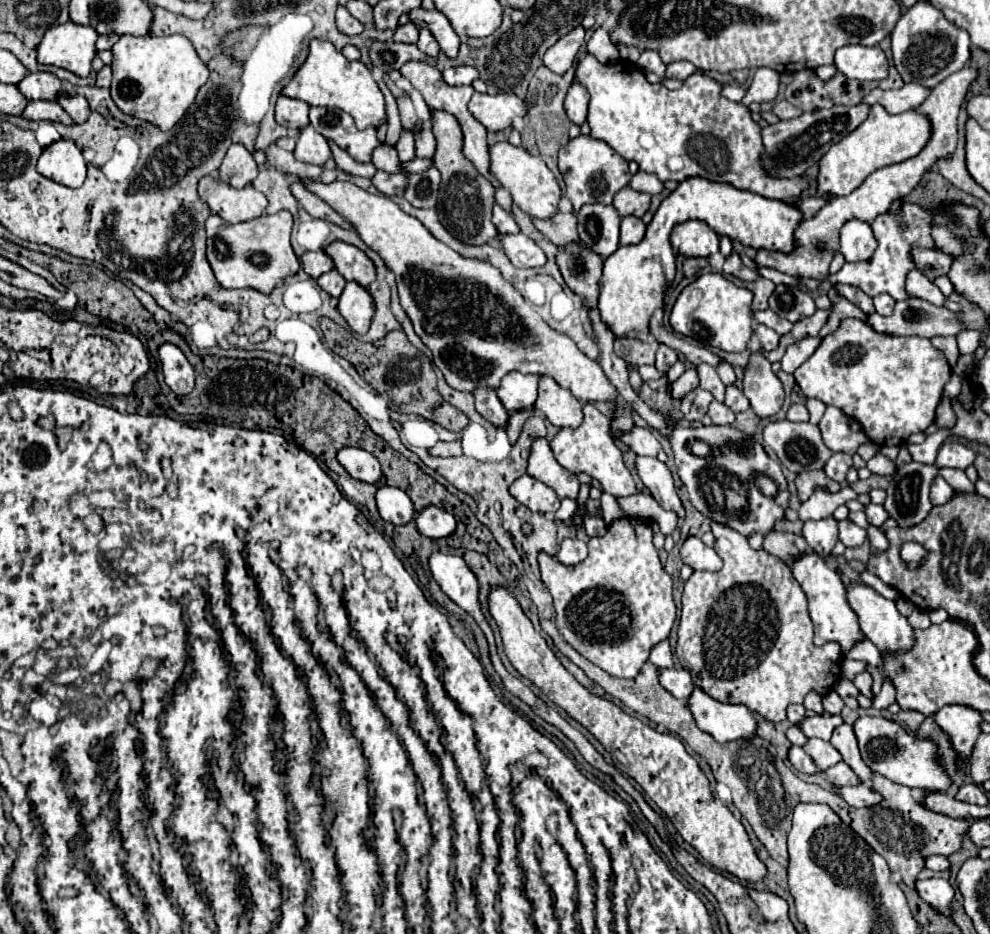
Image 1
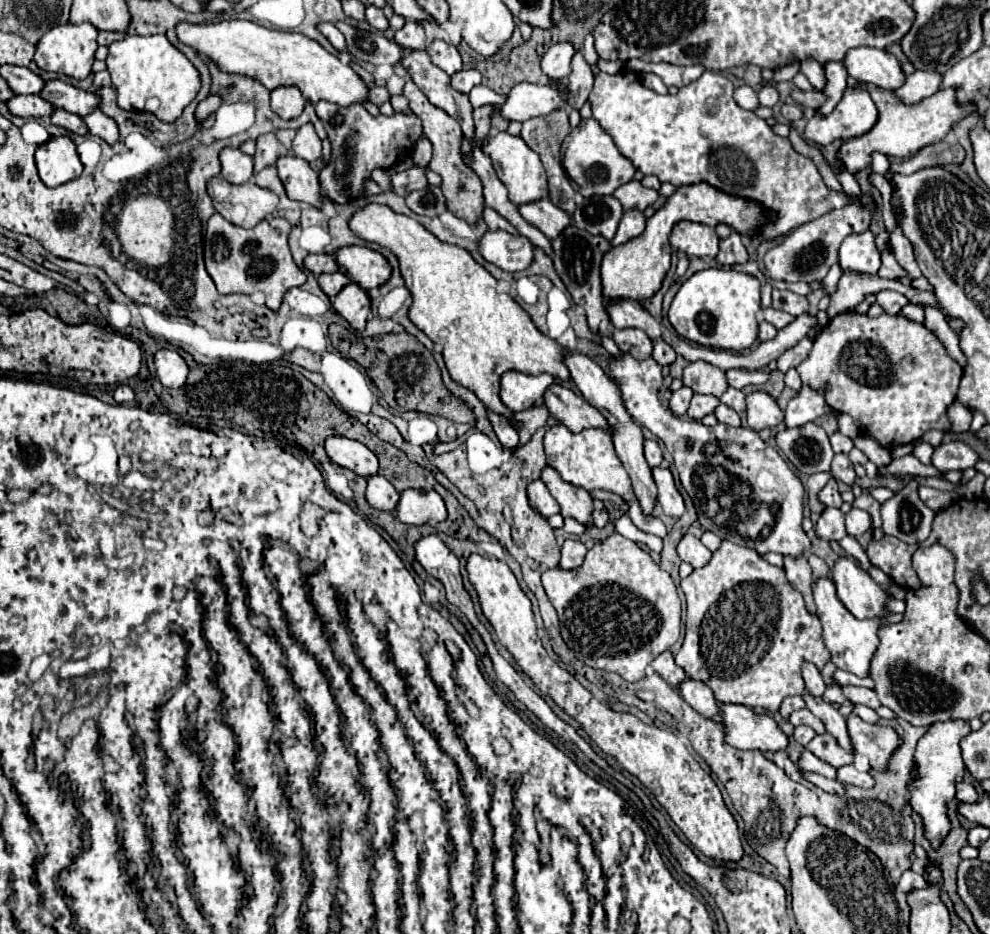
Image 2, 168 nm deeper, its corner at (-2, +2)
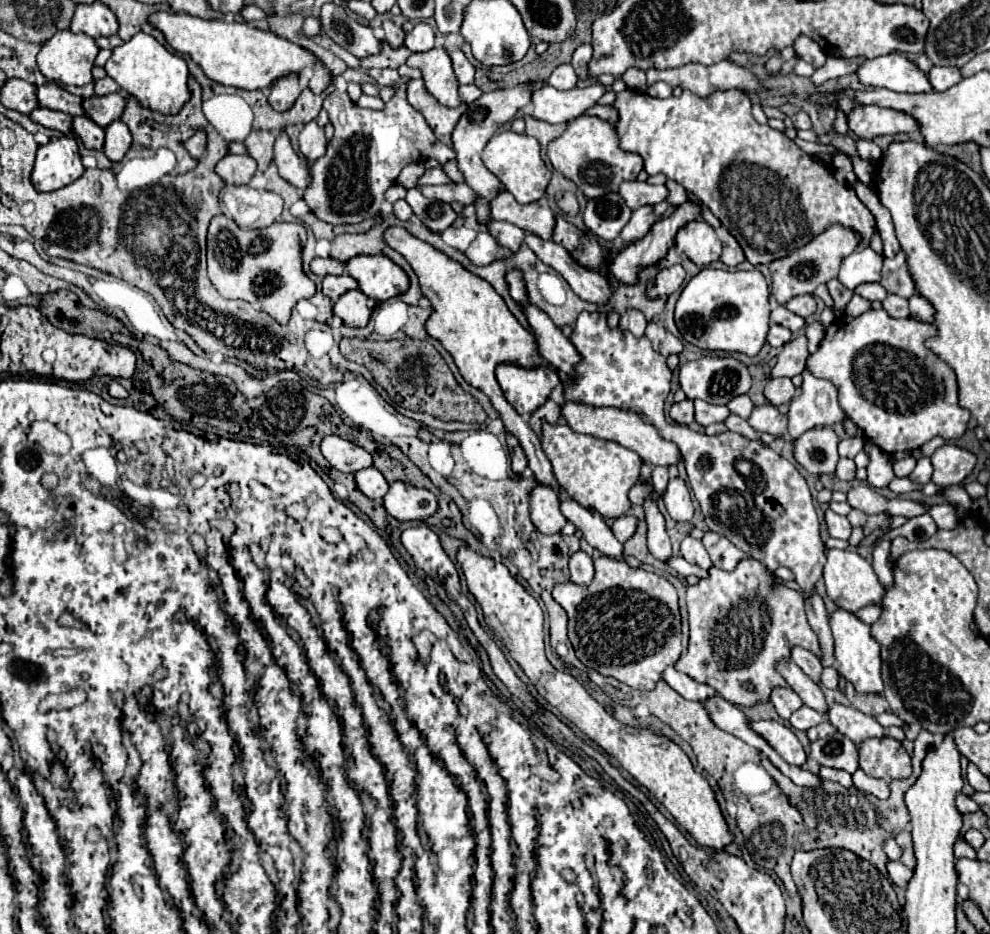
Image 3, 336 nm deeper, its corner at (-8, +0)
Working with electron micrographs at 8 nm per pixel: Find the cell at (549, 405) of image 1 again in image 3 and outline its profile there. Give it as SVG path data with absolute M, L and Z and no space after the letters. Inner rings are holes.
M565 403L561 409L567 425L583 435L593 435L597 439L607 439L607 441L615 441L631 451L635 451L643 463L651 463L651 465L677 465L681 461L681 453L677 449L677 445L673 441L667 441L659 435L659 431L651 425L645 423L637 413L631 411L623 411L623 409L611 409L611 407L589 407L589 405L581 405L581 403Z

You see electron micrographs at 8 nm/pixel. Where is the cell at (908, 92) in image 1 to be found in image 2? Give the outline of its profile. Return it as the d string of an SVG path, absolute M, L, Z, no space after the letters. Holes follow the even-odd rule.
M915 71L913 75L909 75L905 79L905 83L899 89L895 89L891 93L897 95L897 99L901 99L905 105L917 105L921 99L935 95L939 91L939 83L941 83L939 73Z

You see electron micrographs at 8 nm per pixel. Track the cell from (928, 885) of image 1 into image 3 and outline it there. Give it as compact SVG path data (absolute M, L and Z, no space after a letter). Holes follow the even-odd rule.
M887 861L887 873L889 873L889 879L893 881L893 885L897 887L907 887L913 871L907 869L901 861Z

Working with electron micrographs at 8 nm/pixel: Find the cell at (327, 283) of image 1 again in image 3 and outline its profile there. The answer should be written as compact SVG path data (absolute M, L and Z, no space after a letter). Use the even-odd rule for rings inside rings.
M347 271L339 277L333 277L333 275L323 277L323 295L327 295L331 301L337 301L343 293L351 289L357 289L357 281Z

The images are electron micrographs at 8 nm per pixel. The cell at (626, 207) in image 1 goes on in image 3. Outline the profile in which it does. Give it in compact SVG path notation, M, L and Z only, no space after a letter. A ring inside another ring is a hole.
M623 181L623 185L619 187L619 195L635 211L643 205L657 205L657 203L665 201L669 191L665 185L649 185L649 183L641 183L641 181Z

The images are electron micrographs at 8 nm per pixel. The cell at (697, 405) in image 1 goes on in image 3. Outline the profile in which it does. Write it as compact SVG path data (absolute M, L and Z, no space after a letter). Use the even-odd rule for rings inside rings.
M695 399L695 421L703 427L711 423L723 423L729 417L729 409L723 405L711 405L707 401Z

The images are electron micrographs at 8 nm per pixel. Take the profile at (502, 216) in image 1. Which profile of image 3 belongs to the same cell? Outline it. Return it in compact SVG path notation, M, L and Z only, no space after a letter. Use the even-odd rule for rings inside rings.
M491 221L489 225L489 231L493 233L493 237L499 241L499 245L503 245L505 249L509 251L517 251L519 245L523 243L525 239L525 231L511 225L511 223L505 223L505 221Z

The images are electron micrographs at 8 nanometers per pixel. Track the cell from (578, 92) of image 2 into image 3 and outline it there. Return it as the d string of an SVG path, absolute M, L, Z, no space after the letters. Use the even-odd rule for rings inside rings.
M579 45L579 47L575 49L575 53L573 53L571 65L573 65L575 73L577 73L581 79L587 77L587 63L589 63L591 55L593 55L593 47L591 47L591 45Z

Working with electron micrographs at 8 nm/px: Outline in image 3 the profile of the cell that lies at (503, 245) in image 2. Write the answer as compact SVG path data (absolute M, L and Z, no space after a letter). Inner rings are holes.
M481 229L473 239L473 243L463 253L469 257L473 265L489 265L491 261L505 259L511 255L497 243L497 239L487 229Z

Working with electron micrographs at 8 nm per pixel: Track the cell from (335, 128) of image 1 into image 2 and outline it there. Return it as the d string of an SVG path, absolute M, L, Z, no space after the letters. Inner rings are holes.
M319 101L315 105L315 111L317 111L317 117L321 119L321 123L329 135L331 147L333 147L331 163L327 163L321 169L319 181L321 181L321 187L327 195L327 199L331 199L335 203L347 203L349 199L363 195L365 193L363 181L369 179L371 171L375 167L381 167L381 169L393 167L397 157L409 153L411 147L415 145L415 141L423 133L421 119L417 115L395 113L391 117L385 117L385 115L373 117L363 105L339 107L339 105L325 103L325 101Z

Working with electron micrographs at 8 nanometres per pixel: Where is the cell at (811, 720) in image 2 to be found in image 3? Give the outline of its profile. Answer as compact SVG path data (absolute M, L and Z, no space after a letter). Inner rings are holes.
M803 705L801 709L797 709L797 711L791 715L789 721L791 721L793 729L803 729L803 731L807 731L807 729L819 725L823 719L825 719L825 715L821 715L821 713L817 713L815 709Z

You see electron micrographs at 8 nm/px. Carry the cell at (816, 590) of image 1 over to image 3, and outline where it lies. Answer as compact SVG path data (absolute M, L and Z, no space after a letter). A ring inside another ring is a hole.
M837 609L831 615L831 631L835 639L835 659L839 663L839 673L853 683L857 693L873 695L883 693L883 681L881 681L881 657L879 657L879 643L871 637L869 625L859 621L853 613Z

